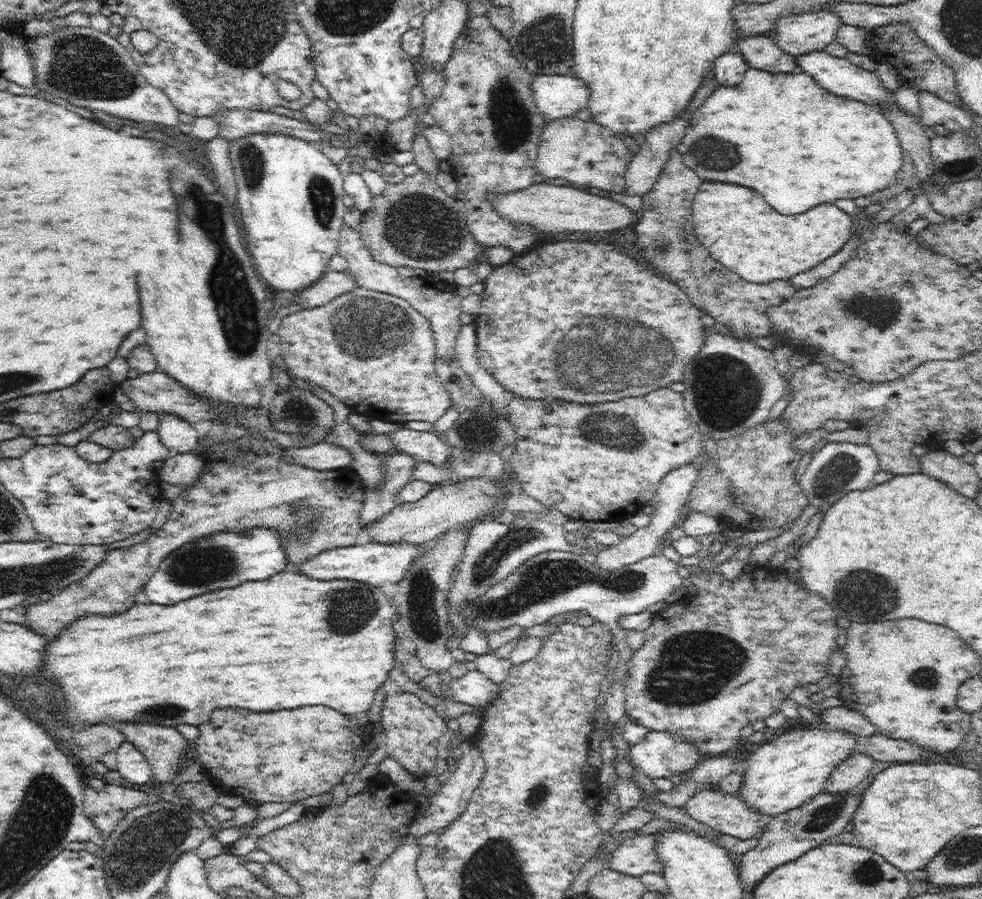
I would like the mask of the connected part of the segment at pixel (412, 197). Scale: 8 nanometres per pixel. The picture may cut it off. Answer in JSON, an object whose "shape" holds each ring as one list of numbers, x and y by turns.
{"shape":[[422,171,414,176,406,176,400,184,388,184,380,196,373,196,371,209,361,213,361,218,359,234,364,246,374,260,393,267,410,266,432,272,454,272,460,267,476,266,487,251,472,237,464,211,460,210,455,198,447,196,435,179]]}

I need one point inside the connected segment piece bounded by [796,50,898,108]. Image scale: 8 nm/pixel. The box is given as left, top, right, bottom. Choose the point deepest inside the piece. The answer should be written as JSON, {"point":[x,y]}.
{"point":[839,75]}

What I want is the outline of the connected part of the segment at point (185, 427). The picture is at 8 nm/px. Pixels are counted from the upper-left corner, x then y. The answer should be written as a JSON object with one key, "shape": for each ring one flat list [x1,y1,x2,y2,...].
{"shape":[[160,413,157,433,160,441,169,450,180,453,192,453,197,451,199,444,198,433,192,427,192,423,170,413]]}

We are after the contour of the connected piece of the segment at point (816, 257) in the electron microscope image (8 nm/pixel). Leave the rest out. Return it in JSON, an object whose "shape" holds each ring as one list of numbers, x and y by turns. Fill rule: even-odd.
{"shape":[[704,182,694,198,694,228,698,242,706,246,712,258,722,266,736,270,738,276,756,284,790,279,804,270,810,270,844,246,853,234,853,224,854,218,834,204,816,206,796,216,778,214,758,192,728,182]]}

